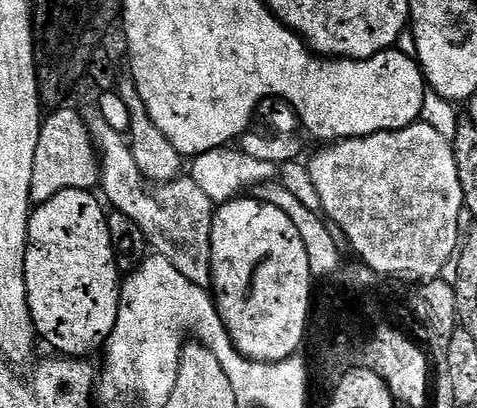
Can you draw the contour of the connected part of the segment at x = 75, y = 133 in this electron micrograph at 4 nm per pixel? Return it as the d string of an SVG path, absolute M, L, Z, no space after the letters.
M60 108L40 125L38 154L34 154L34 174L30 181L33 205L45 204L62 190L92 190L100 183L100 157L83 115L72 108Z

